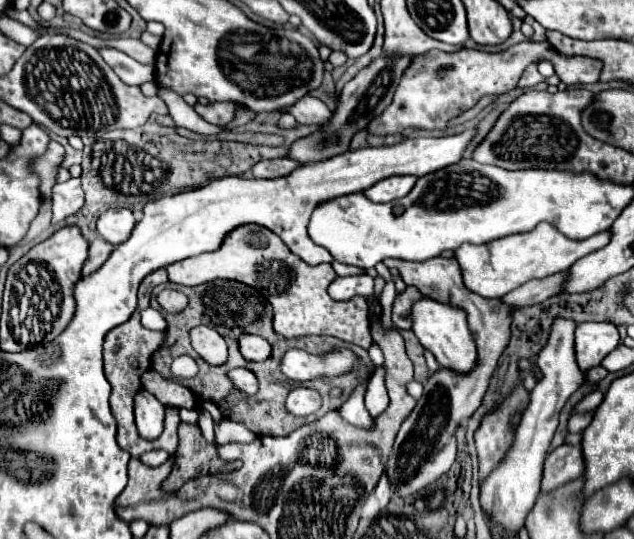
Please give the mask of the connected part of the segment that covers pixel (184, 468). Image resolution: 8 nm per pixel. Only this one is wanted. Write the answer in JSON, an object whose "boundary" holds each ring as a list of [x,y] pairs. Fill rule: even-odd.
{"boundary":[[[182,422],[178,426],[178,436],[180,444],[176,452],[176,464],[172,468],[172,474],[162,484],[166,492],[176,492],[184,482],[196,476],[230,472],[242,464],[242,462],[224,462],[216,452],[216,444],[210,444],[202,438],[198,424]]]}

